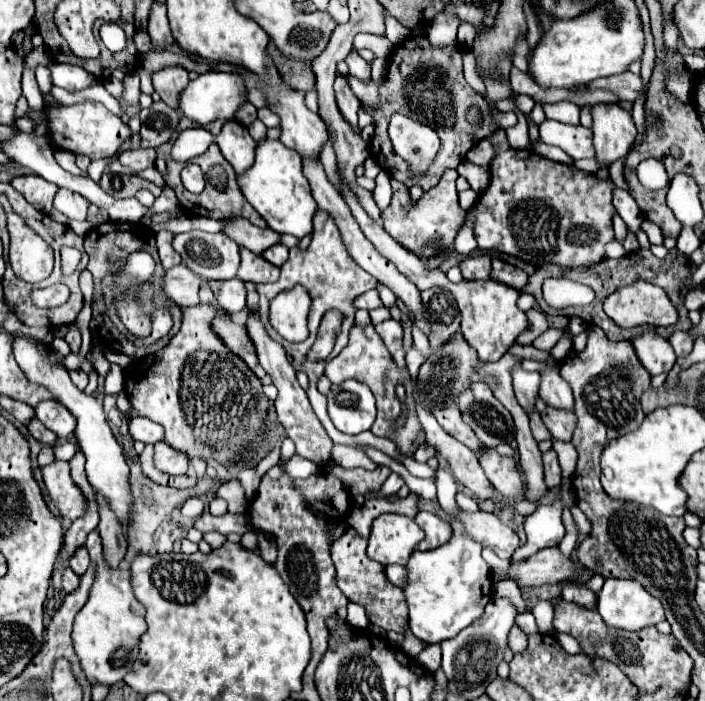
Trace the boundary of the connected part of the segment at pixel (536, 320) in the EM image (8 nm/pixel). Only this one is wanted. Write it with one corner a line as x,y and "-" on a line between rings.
529,309
527,317
529,317
529,329
517,339
517,343
521,343
521,345
531,345
541,333
545,333
549,329
545,313
541,313
537,309

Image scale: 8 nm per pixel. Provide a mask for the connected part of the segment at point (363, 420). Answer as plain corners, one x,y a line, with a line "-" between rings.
355,379
331,385
327,401
329,417
341,433
359,435
371,429
375,421
375,397
367,385

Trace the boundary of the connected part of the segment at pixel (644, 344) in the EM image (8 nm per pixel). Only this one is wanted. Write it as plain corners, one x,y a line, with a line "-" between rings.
645,331
645,333
637,335
635,339
631,339
631,343
633,343
633,349
635,349
641,365
651,375
671,371
671,367
675,365
677,357
675,357
669,341
663,339
661,335
657,335
653,331

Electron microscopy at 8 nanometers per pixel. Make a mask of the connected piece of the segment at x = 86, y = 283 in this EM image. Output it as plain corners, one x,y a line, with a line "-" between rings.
83,269
81,271
81,279
79,279
79,283
81,283
81,291
83,291
83,297
85,297
85,301
93,301
93,276
87,269

